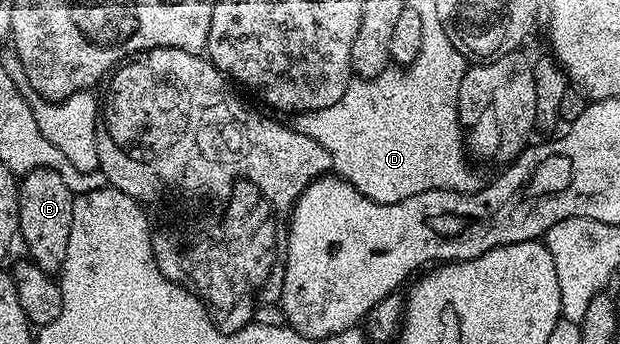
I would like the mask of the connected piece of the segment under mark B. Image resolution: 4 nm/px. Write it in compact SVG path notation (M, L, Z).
M34 169L22 174L19 186L19 232L27 240L26 256L41 271L58 274L65 263L65 247L73 231L73 203L76 194L65 187L61 175L52 169Z

